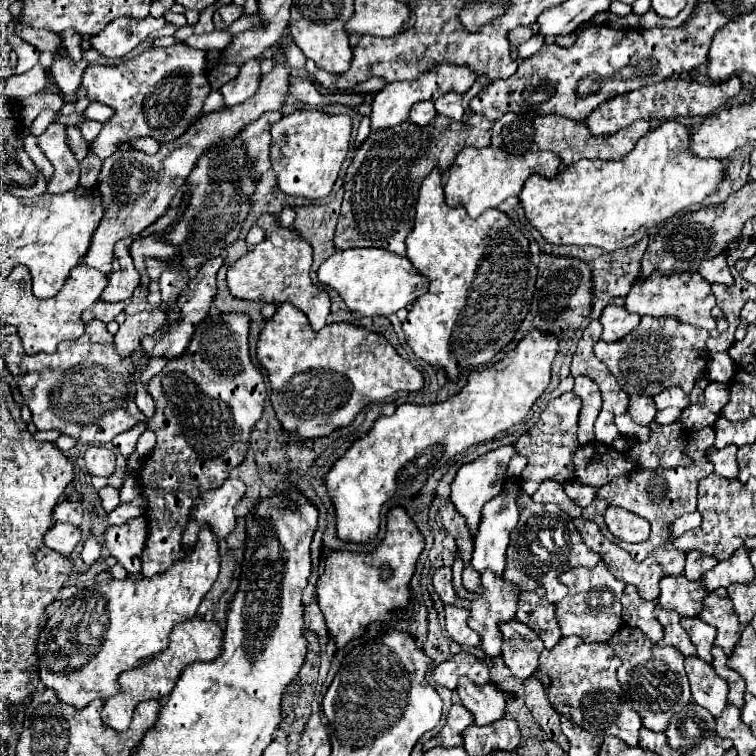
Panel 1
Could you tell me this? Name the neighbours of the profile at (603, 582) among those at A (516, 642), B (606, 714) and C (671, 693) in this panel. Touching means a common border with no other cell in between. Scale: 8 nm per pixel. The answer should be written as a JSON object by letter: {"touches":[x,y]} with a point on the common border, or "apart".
{"A":"apart","B":{"touches":[584,640]},"C":{"touches":[614,633]}}

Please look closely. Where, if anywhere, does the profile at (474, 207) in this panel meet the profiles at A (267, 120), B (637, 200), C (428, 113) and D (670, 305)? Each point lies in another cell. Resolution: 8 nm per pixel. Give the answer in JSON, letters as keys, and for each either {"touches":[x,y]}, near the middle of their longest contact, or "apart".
{"A":"apart","B":{"touches":[536,174]},"C":"apart","D":"apart"}

